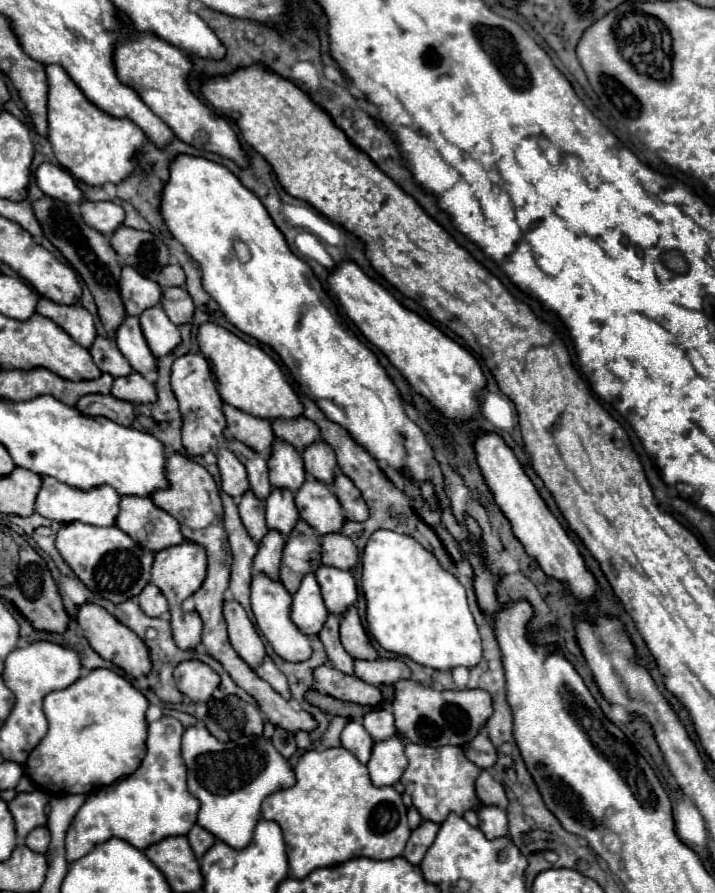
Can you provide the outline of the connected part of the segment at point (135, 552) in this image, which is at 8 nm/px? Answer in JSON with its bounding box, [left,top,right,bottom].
[56,521,154,603]

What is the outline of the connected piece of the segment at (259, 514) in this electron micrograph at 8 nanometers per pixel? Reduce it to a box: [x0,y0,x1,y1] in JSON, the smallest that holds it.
[238,489,268,545]

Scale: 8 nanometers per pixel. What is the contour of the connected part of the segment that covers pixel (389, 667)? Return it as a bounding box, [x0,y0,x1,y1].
[354,659,410,685]

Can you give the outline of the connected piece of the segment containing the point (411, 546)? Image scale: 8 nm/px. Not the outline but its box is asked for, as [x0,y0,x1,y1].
[362,529,482,671]

